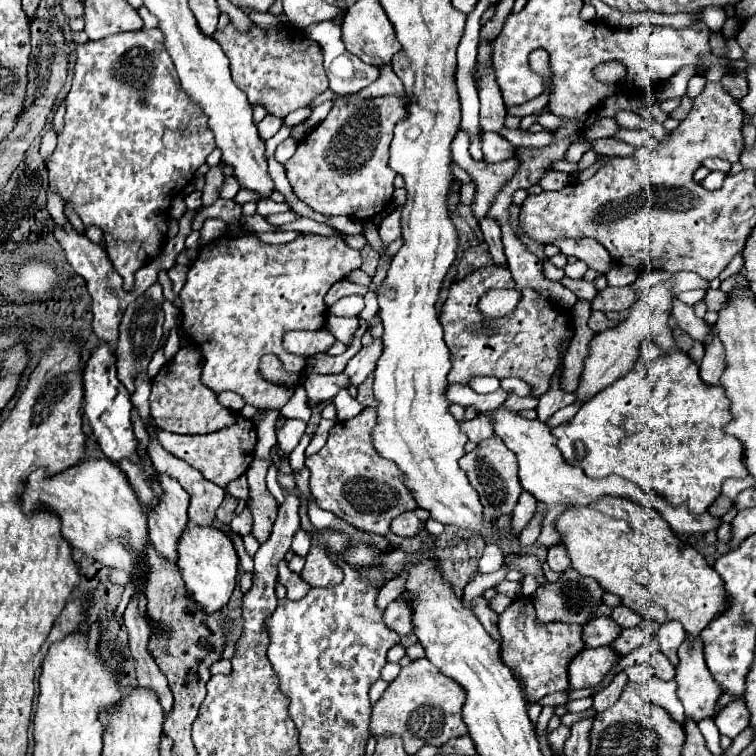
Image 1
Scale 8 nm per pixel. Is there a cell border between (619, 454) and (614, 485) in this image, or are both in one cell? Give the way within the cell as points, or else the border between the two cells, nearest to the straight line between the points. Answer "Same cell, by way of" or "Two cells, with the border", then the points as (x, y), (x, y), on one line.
Two cells, with the border (564, 457), (568, 464), (582, 468), (590, 478), (618, 475), (637, 484), (644, 492), (657, 492), (666, 502)

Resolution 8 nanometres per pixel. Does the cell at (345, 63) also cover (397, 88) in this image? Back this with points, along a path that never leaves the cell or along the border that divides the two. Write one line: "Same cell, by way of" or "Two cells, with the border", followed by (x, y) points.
Two cells, with the border (343, 97), (358, 93), (360, 90), (370, 86), (370, 84), (373, 84), (380, 77), (381, 67)

